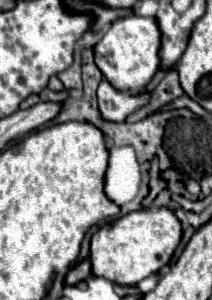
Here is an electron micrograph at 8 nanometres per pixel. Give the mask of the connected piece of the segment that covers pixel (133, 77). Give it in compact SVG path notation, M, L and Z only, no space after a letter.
M127 16L109 26L109 30L103 34L103 38L95 44L95 64L101 70L101 74L107 78L107 82L119 90L141 90L145 88L153 74L159 70L159 44L161 44L161 32L157 28L155 18L143 18L143 16Z

